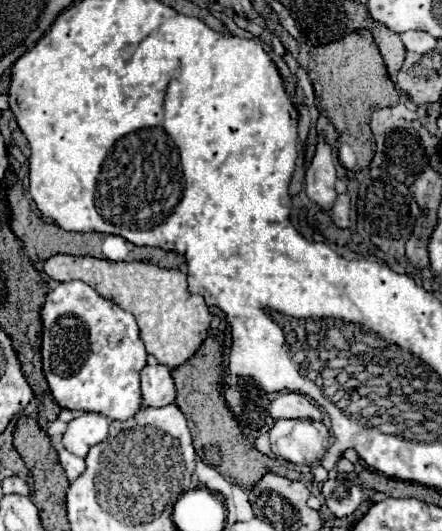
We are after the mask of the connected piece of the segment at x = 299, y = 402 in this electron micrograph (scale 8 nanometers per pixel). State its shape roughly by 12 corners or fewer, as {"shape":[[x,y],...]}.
{"shape":[[281,392],[269,406],[275,420],[323,420],[319,406],[305,394]]}

